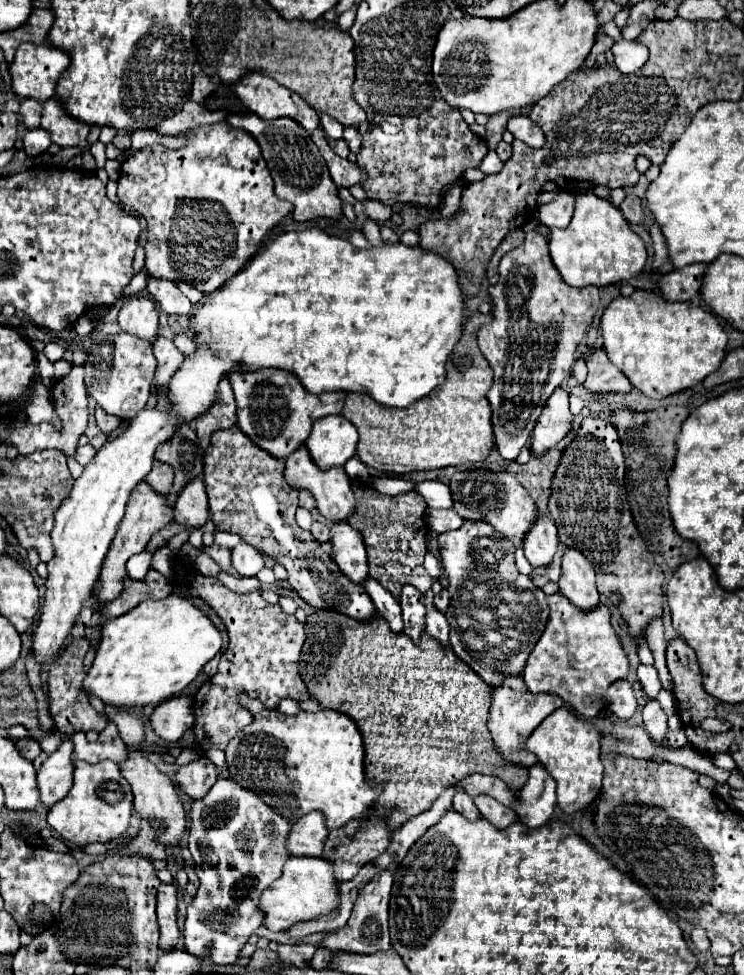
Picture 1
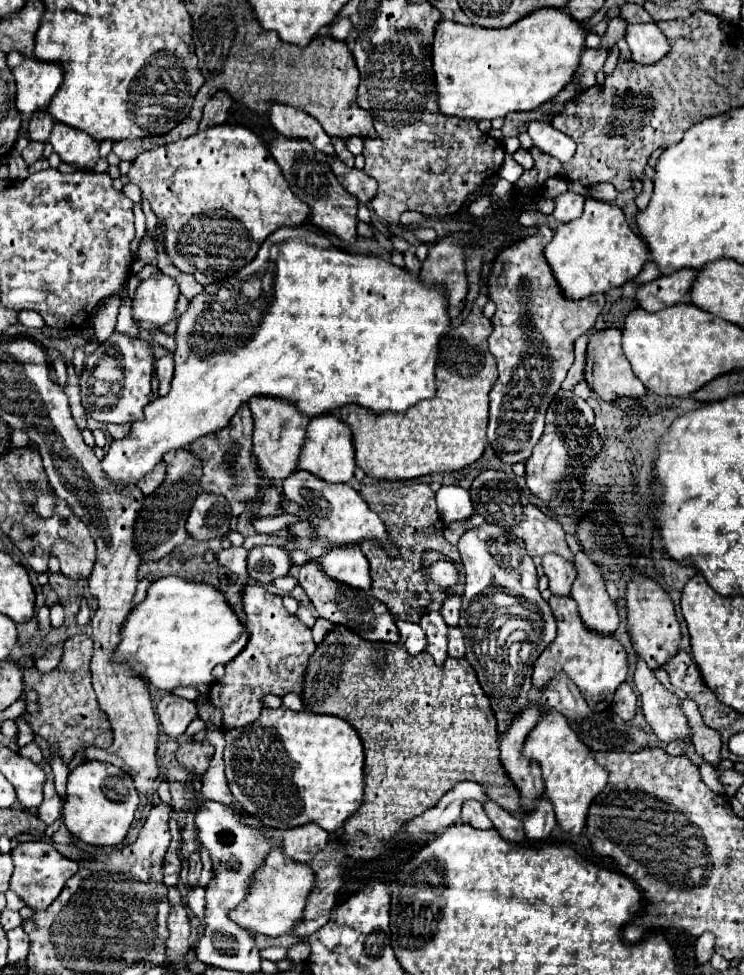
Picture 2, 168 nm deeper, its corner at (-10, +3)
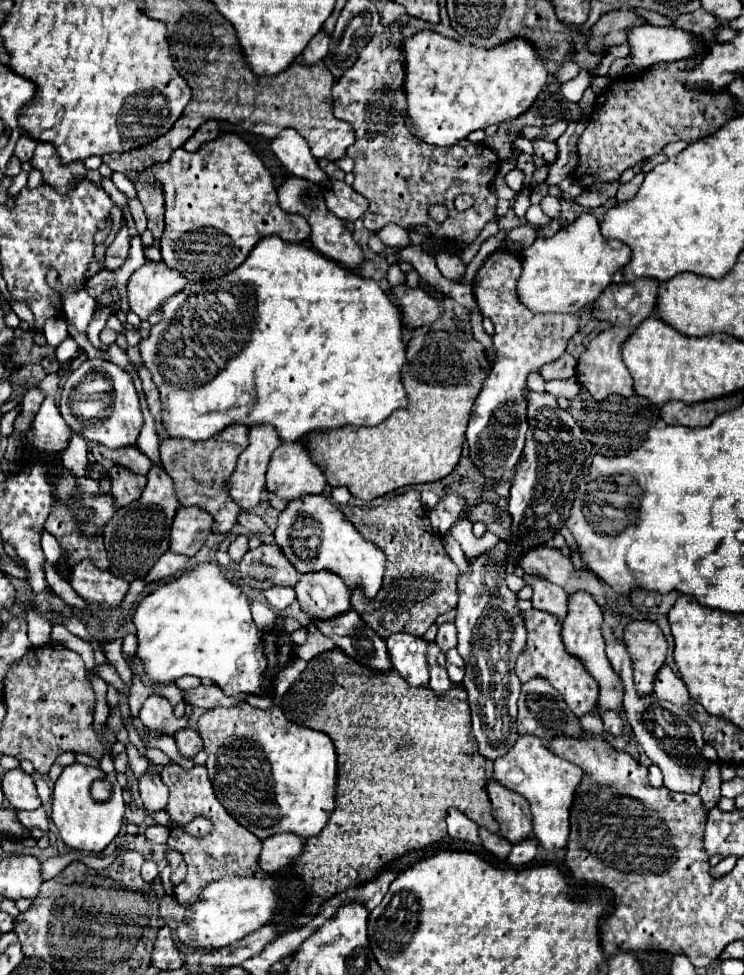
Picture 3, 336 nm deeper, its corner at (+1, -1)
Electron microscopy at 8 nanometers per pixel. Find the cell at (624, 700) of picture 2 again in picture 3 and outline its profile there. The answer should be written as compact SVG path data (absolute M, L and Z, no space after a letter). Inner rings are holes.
M605 712L603 716L603 728L605 732L613 734L613 736L621 736L623 734L623 718L617 712Z

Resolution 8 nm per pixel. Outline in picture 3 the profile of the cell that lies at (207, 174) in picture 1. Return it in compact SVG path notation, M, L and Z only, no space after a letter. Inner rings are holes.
M223 134L213 142L207 142L197 152L185 152L177 148L169 162L149 168L165 188L165 232L161 236L161 256L169 268L177 268L189 282L213 280L229 274L245 262L255 244L265 236L279 236L287 242L305 242L311 228L305 218L285 212L277 202L277 190L273 176L263 166L259 156L249 148L245 140L235 134Z

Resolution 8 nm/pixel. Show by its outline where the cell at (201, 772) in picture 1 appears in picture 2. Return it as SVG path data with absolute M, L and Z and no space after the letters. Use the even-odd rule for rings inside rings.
M184 742L178 752L176 752L176 760L180 762L182 768L186 768L190 774L202 778L210 766L214 748L208 742Z

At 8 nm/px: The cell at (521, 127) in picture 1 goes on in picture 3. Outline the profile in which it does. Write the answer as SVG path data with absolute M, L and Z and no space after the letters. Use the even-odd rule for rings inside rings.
M541 138L533 142L533 148L535 148L535 154L539 158L543 158L547 164L553 164L555 158L557 158L557 152L559 152L555 142L547 142L547 140L541 140Z

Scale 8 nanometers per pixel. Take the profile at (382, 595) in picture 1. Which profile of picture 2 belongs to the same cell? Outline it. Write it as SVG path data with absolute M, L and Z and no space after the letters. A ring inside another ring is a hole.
M396 620L396 626L400 630L400 640L410 654L420 654L426 650L426 636L418 624Z

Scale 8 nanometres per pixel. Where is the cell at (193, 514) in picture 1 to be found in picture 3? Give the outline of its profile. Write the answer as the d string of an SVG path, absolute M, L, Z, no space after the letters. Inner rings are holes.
M179 508L171 526L169 550L183 556L195 556L211 534L213 518L201 508Z

